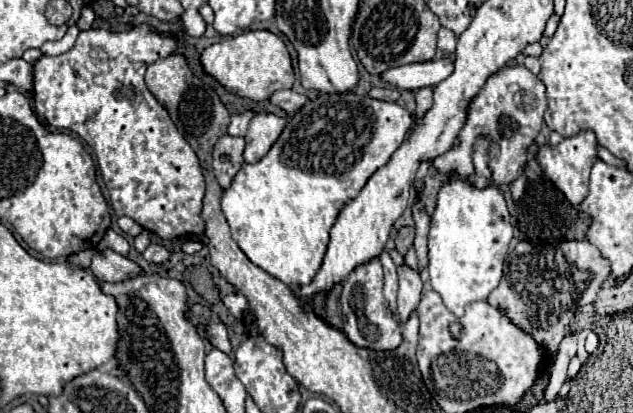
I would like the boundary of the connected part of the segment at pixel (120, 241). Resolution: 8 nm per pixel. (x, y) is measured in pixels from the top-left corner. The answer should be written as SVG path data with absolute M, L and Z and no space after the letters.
M112 228L106 232L106 236L100 240L100 243L98 246L96 246L97 251L102 251L107 248L110 248L110 250L114 250L114 252L117 252L118 254L128 254L128 250L130 250L130 246L128 246L128 242L118 234L118 232L114 232Z

